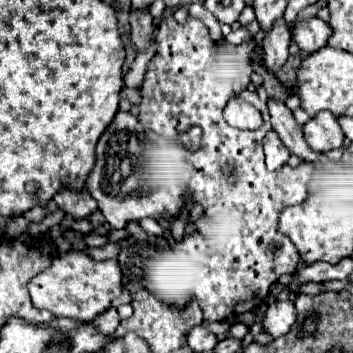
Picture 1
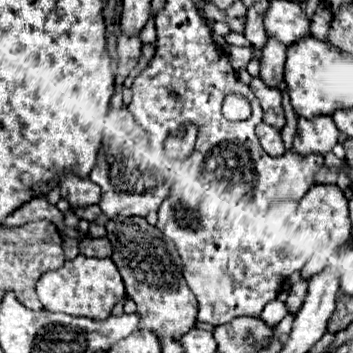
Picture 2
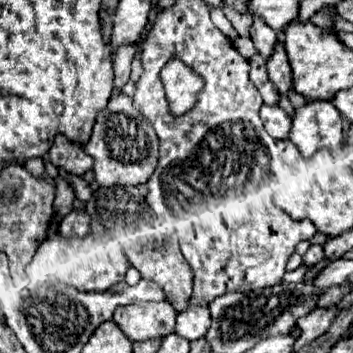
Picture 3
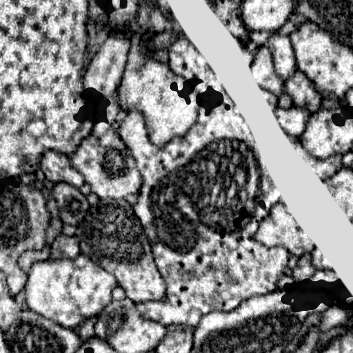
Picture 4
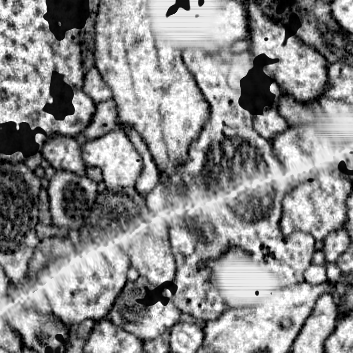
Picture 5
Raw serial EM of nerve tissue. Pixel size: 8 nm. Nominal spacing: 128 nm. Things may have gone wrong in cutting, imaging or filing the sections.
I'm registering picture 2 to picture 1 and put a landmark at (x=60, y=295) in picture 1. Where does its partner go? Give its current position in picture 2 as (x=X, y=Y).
(x=65, y=298)

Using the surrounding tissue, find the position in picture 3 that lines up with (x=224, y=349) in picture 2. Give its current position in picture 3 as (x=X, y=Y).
(x=227, y=326)

